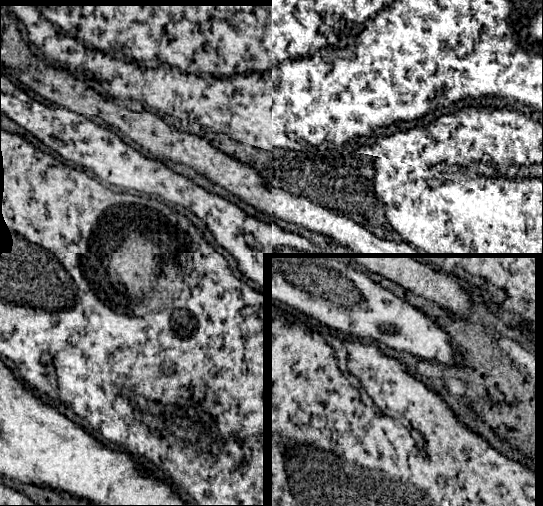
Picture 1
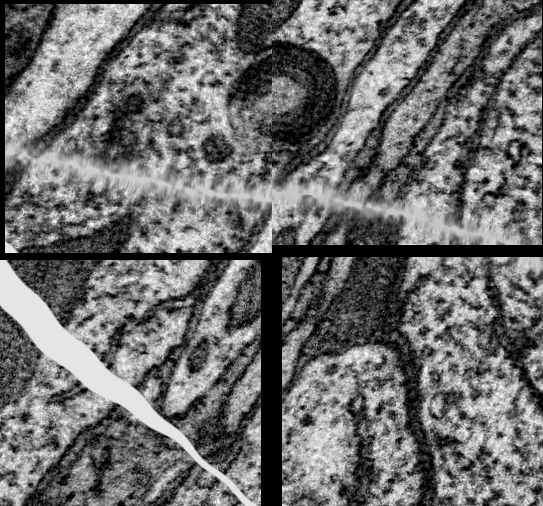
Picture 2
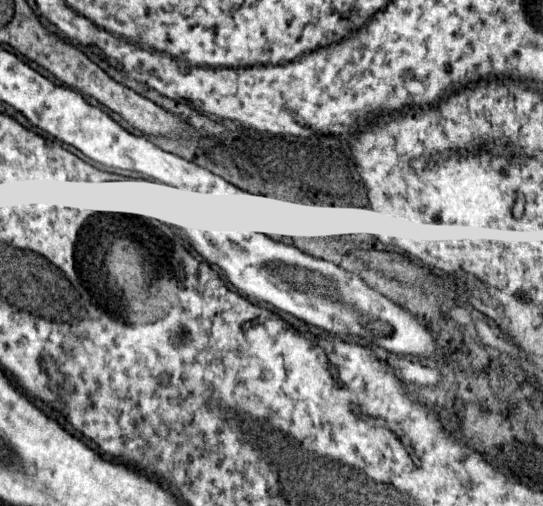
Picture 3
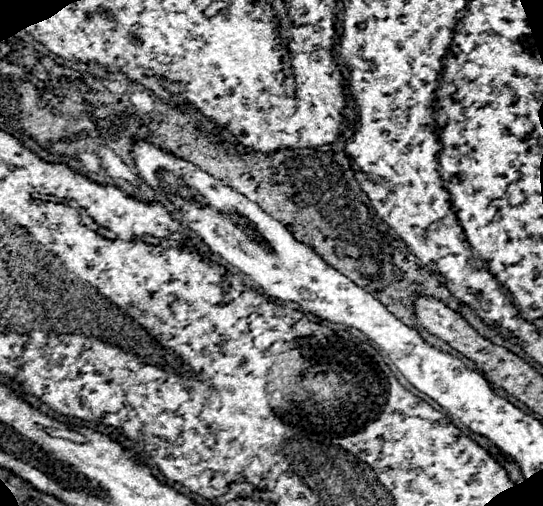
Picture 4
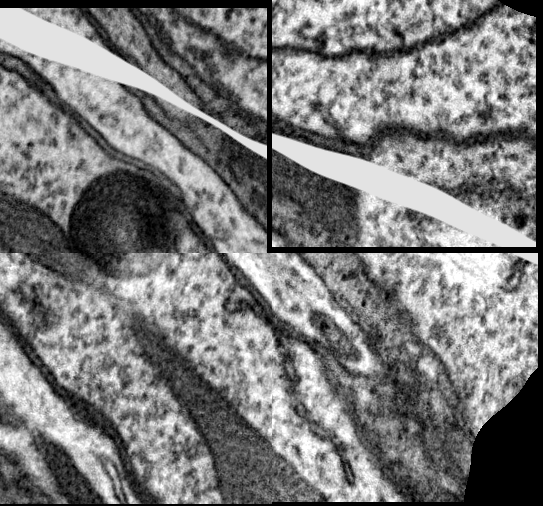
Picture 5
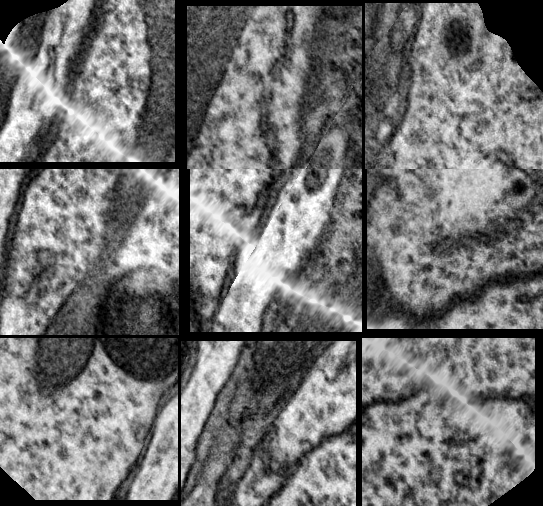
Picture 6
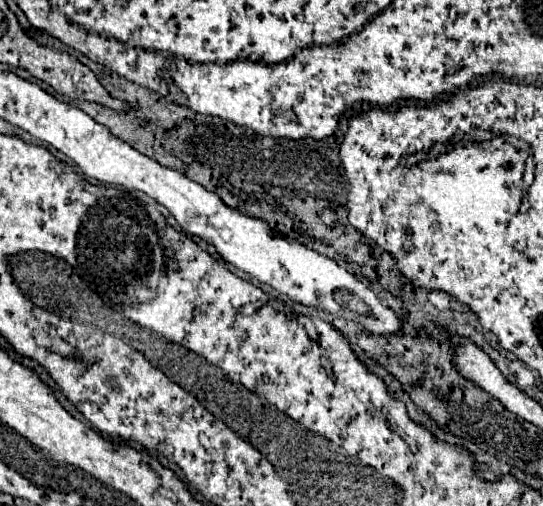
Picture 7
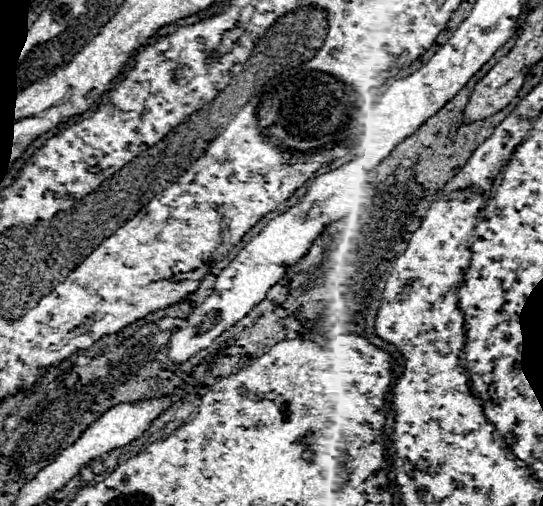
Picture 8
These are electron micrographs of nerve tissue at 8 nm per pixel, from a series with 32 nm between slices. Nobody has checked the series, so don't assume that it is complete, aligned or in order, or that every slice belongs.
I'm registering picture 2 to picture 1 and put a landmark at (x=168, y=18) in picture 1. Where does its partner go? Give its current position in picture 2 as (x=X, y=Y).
(x=519, y=161)

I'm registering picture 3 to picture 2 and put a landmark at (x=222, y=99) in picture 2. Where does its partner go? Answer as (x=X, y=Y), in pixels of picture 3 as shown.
(x=131, y=333)

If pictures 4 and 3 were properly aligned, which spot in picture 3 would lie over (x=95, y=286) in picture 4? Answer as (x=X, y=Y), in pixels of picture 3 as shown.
(x=310, y=441)

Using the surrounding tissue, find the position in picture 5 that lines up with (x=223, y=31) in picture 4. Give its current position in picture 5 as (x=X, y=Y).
(x=489, y=275)

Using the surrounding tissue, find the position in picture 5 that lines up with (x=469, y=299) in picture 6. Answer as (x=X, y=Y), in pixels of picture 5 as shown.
(x=436, y=129)

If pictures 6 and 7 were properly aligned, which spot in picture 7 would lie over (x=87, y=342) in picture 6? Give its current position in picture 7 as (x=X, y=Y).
(x=64, y=270)

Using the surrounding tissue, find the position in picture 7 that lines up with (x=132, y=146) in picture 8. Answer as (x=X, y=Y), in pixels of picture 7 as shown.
(x=195, y=415)

